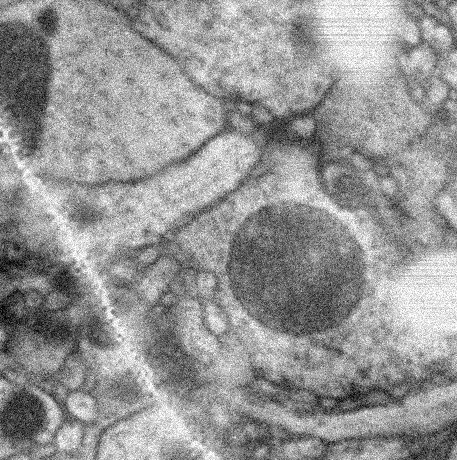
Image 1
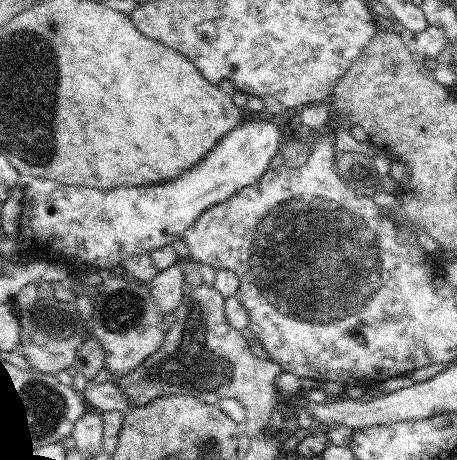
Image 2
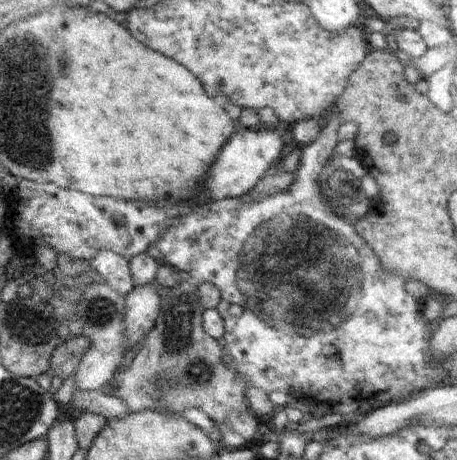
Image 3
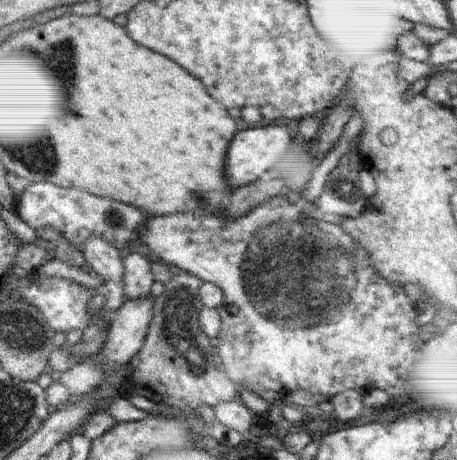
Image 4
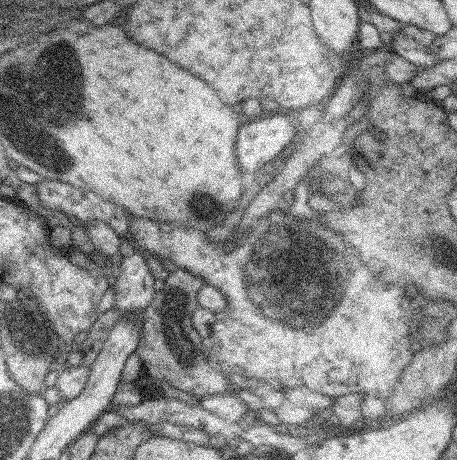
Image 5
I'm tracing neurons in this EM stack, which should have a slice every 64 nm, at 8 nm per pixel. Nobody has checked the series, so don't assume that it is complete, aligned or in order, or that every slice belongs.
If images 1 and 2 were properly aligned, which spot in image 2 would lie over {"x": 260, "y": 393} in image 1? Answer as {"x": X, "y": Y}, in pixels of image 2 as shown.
{"x": 288, "y": 386}

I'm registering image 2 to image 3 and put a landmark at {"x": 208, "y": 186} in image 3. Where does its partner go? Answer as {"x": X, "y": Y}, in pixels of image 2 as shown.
{"x": 218, "y": 175}

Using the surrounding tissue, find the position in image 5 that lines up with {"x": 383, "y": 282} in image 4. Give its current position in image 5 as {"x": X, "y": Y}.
{"x": 381, "y": 275}

